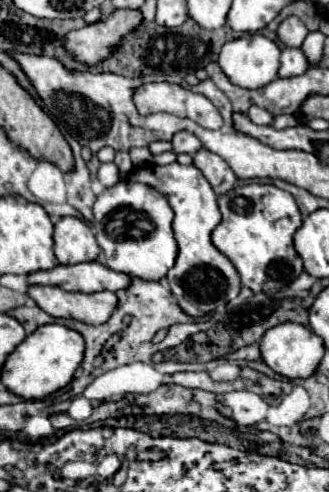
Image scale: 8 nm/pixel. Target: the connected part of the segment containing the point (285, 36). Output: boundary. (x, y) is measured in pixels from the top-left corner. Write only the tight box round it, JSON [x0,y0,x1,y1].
[277,16,309,48]

